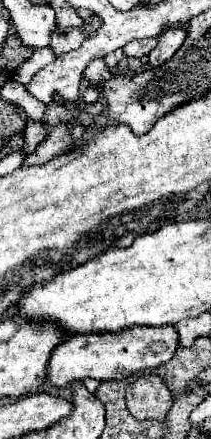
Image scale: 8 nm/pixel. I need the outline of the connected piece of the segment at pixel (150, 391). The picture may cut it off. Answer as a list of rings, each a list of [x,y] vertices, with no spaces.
[[[144,374],[126,388],[126,406],[134,418],[164,420],[174,398],[162,376]]]

